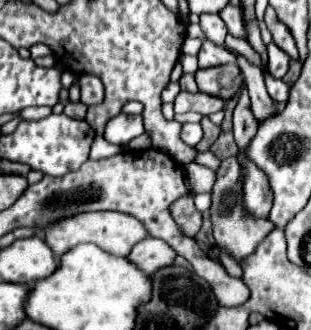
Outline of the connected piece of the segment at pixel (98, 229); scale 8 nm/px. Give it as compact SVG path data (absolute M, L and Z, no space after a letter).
M83 212L73 218L49 224L45 228L45 242L53 250L55 258L61 258L65 252L69 252L69 248L83 244L83 242L93 242L115 256L127 256L131 252L131 248L137 242L145 240L147 236L149 236L149 232L143 228L143 224L137 218L123 214L123 212Z

